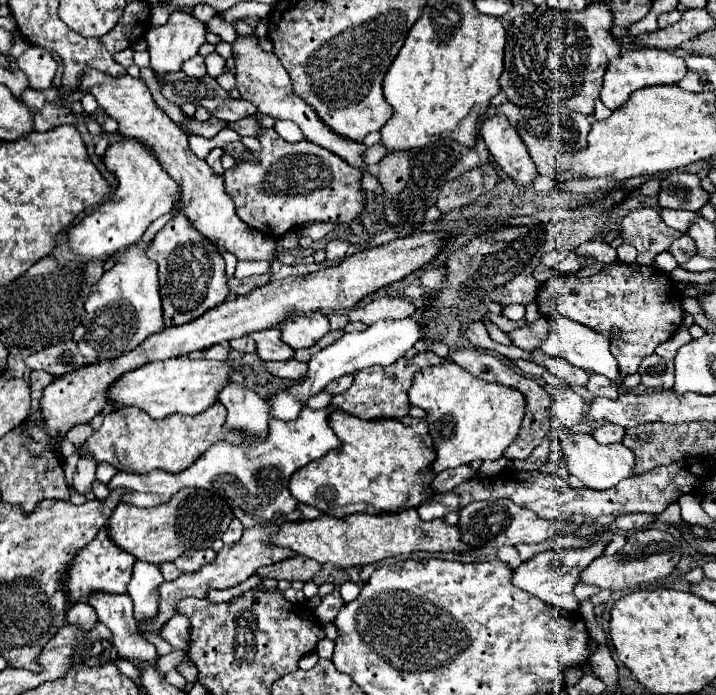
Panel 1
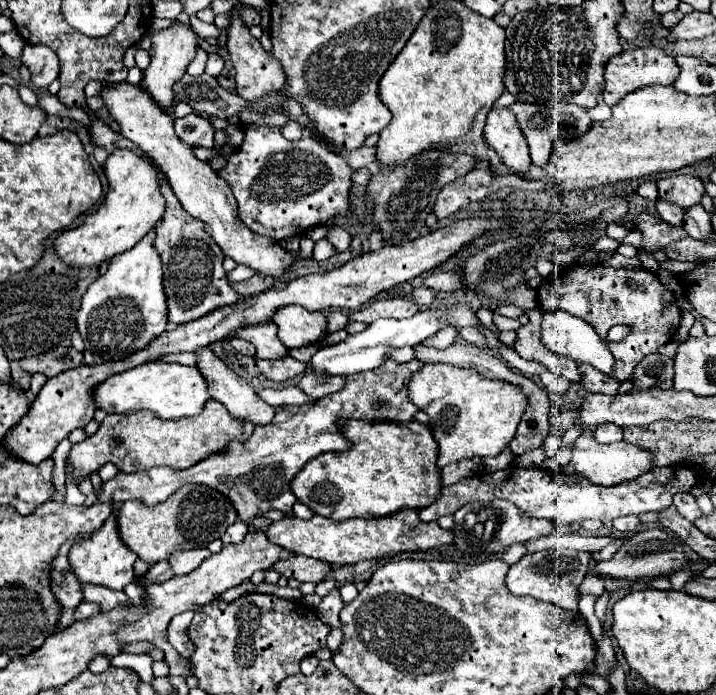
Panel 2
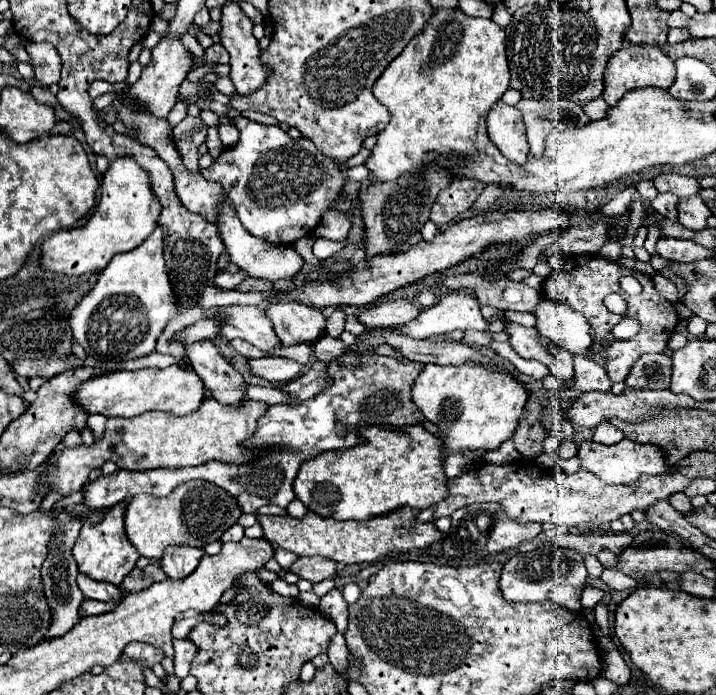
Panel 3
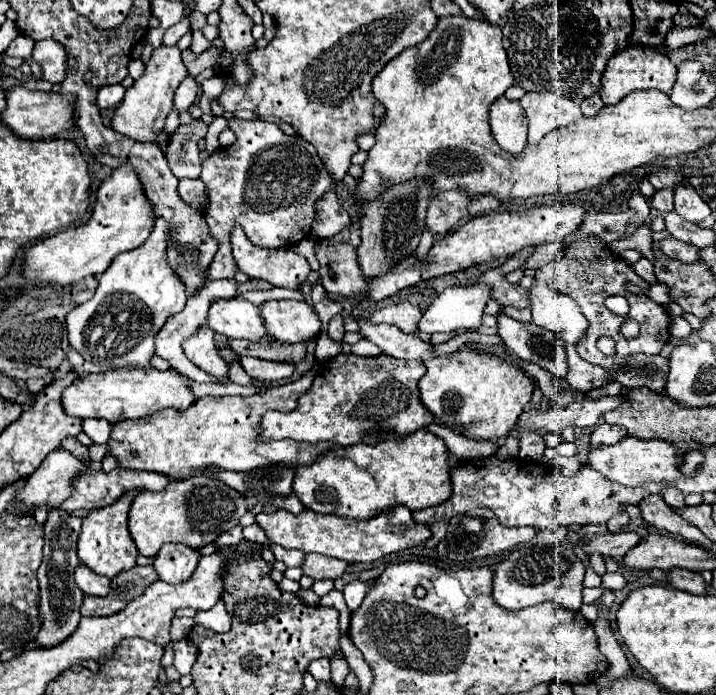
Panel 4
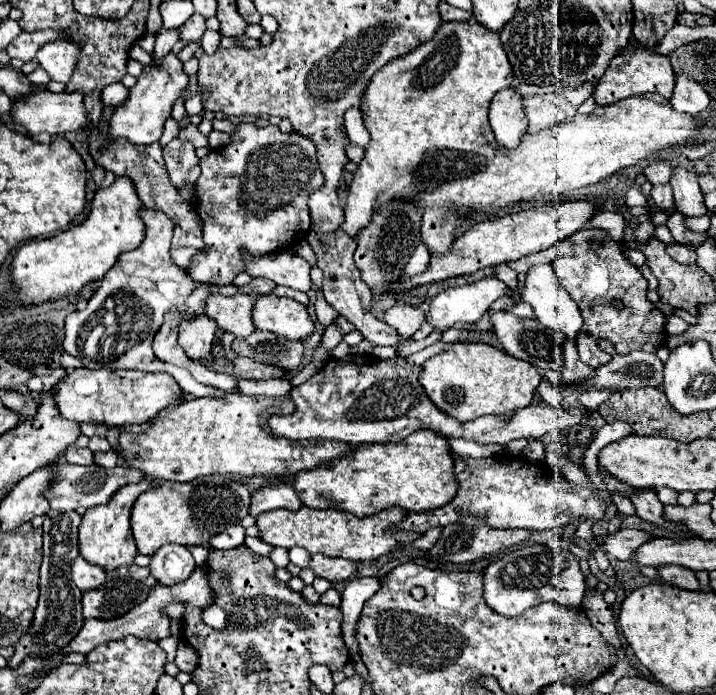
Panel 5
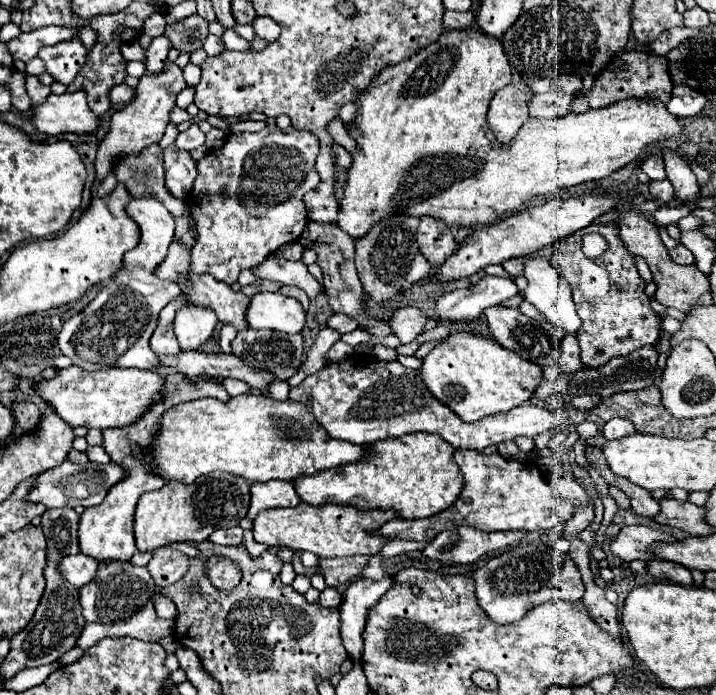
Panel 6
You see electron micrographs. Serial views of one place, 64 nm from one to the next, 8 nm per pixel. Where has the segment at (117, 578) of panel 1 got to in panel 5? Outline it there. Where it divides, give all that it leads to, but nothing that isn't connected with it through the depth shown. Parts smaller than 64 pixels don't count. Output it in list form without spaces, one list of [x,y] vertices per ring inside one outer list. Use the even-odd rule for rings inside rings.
[[[144,480],[140,484],[130,484],[128,488],[122,488],[122,492],[116,492],[116,496],[106,506],[96,506],[96,508],[86,510],[80,524],[80,556],[86,562],[96,564],[106,572],[112,572],[120,566],[134,564],[134,556],[138,554],[138,550],[130,532],[130,510],[132,510],[134,500],[144,490],[150,490],[154,486],[156,484],[148,484]]]

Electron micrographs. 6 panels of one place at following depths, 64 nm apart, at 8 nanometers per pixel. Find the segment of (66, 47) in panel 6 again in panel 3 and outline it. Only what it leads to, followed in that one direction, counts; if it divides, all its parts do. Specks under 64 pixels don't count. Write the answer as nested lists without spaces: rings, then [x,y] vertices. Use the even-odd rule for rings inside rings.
[[[30,42],[26,52],[30,56],[30,64],[32,64],[34,74],[36,74],[34,78],[42,86],[50,86],[50,84],[56,84],[60,80],[62,62],[60,62],[60,56],[58,56],[58,52],[52,44],[48,44],[48,42],[42,42],[42,44]]]

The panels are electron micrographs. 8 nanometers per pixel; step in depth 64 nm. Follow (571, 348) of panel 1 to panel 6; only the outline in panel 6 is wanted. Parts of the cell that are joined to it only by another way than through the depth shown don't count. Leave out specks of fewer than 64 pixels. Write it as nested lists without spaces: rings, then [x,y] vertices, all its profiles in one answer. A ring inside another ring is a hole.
[[[530,258],[526,262],[526,266],[524,266],[524,276],[528,280],[528,288],[522,292],[524,300],[530,302],[544,316],[546,322],[550,322],[550,324],[554,324],[558,328],[564,328],[566,334],[574,334],[580,328],[582,320],[576,314],[576,306],[574,306],[568,282],[556,272],[552,262],[544,260],[544,258]]]

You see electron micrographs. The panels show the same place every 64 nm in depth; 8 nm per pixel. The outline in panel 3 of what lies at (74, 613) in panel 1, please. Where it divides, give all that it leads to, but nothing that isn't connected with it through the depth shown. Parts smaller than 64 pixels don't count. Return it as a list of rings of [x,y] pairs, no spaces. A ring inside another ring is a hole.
[[[84,600],[80,604],[80,616],[92,616],[92,614],[104,614],[108,610],[112,610],[116,604],[104,604],[104,602],[92,602],[92,600]]]

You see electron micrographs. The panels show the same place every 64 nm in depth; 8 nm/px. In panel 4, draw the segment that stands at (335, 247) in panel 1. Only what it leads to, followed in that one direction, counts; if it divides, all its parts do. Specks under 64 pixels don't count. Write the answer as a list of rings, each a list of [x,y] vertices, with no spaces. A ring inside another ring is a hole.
[[[328,192],[328,196],[324,196],[324,200],[320,200],[320,204],[316,204],[316,210],[318,210],[316,212],[318,224],[312,226],[312,234],[316,238],[336,236],[344,228],[348,228],[352,222],[350,214],[344,208],[340,208],[340,202],[334,192]]]

